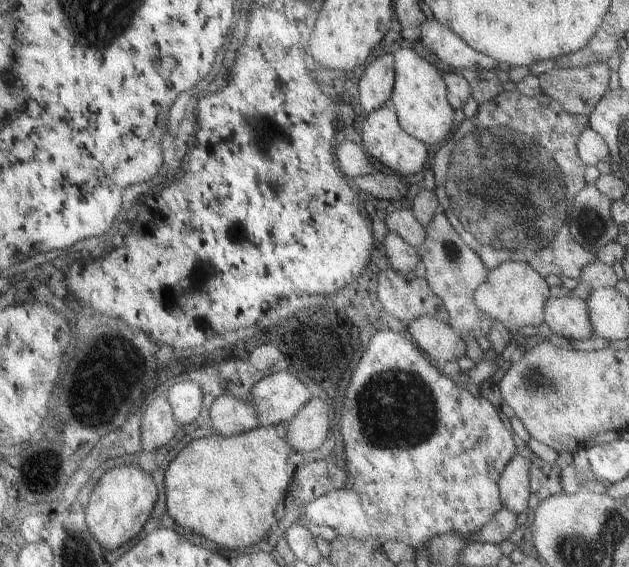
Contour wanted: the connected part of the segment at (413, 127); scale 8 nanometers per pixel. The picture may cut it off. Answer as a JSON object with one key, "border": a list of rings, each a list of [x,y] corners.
{"border":[[[401,47],[392,54],[394,82],[387,105],[395,113],[399,127],[426,146],[446,139],[453,125],[454,109],[447,103],[441,72],[414,53],[412,47]]]}

